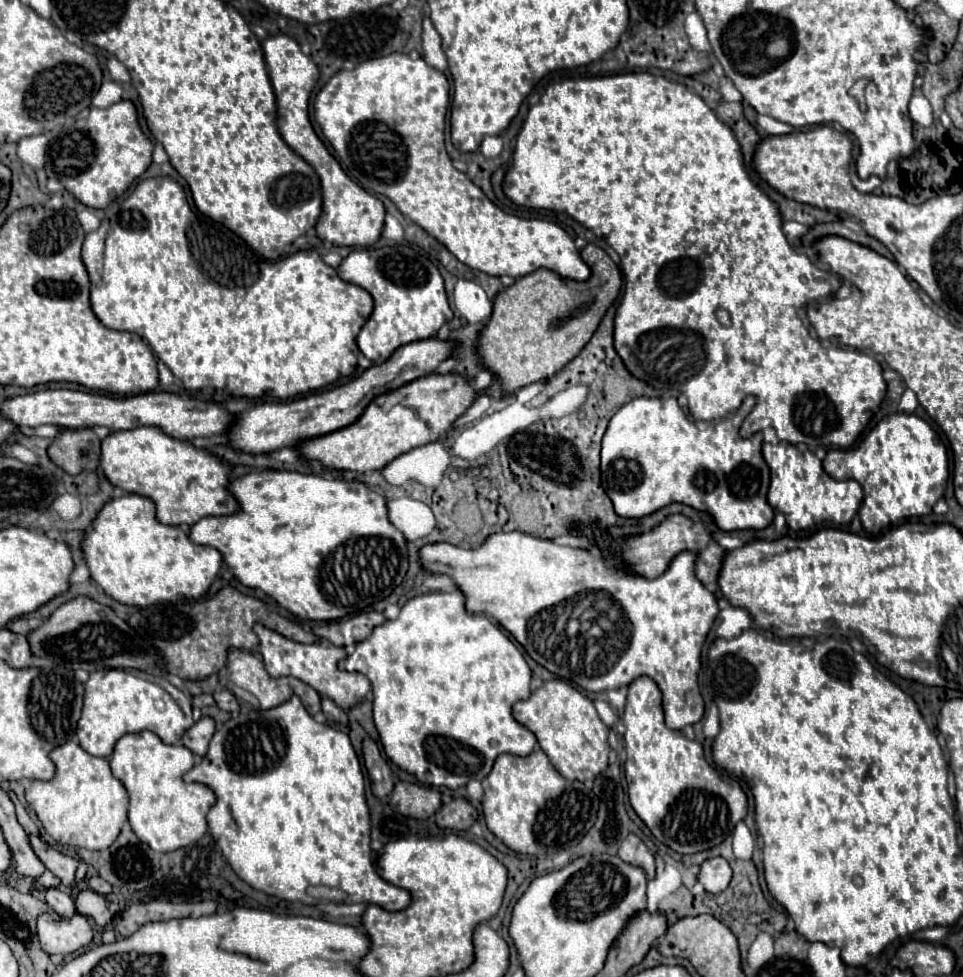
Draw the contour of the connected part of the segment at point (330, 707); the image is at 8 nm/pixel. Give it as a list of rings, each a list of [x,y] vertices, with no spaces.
[[[326,697],[322,699],[322,713],[326,715],[328,721],[340,721],[340,723],[346,723],[348,721],[346,713],[338,705],[334,705],[334,701],[330,701]]]

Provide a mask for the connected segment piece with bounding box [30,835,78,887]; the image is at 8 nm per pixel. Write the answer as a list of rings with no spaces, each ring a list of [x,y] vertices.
[[[30,835],[30,843],[32,843],[32,849],[38,855],[38,859],[46,865],[46,869],[50,869],[62,881],[64,887],[74,887],[76,885],[76,867],[78,867],[76,859],[66,857],[52,847],[46,847],[34,835]]]

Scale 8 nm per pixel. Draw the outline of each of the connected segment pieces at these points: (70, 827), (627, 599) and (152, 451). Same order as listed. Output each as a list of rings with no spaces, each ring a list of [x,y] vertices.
[[[68,741],[50,753],[56,765],[52,781],[32,781],[26,789],[26,801],[40,819],[44,831],[58,843],[90,851],[108,849],[128,815],[128,793],[112,775],[106,759],[86,753],[76,741]]]
[[[520,531],[490,535],[484,545],[470,551],[450,543],[426,545],[420,557],[428,571],[448,575],[456,581],[466,595],[466,609],[470,613],[482,611],[484,615],[492,615],[550,673],[586,691],[628,687],[632,679],[646,675],[658,683],[664,695],[664,715],[670,729],[684,729],[702,719],[704,699],[698,687],[700,653],[720,607],[718,599],[694,573],[696,553],[680,553],[668,571],[656,579],[632,573],[620,559],[606,557],[600,551],[564,547]]]
[[[136,427],[136,429],[130,429],[130,431],[116,431],[116,433],[108,435],[102,441],[100,467],[102,467],[104,475],[114,485],[118,485],[118,487],[122,487],[130,493],[150,497],[156,503],[158,521],[166,523],[166,525],[182,525],[182,523],[194,525],[202,517],[232,515],[240,509],[236,497],[228,489],[232,467],[228,463],[222,463],[210,451],[194,447],[190,441],[172,439],[170,435],[162,433],[162,429],[158,429],[158,427]]]

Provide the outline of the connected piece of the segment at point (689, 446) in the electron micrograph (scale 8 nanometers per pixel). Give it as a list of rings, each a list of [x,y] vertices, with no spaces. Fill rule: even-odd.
[[[748,396],[736,413],[717,423],[708,422],[706,429],[698,429],[696,423],[684,415],[676,397],[636,397],[634,401],[622,405],[610,419],[604,433],[600,467],[602,487],[612,499],[616,515],[626,519],[640,519],[676,501],[698,511],[708,511],[722,531],[768,527],[774,519],[774,509],[766,501],[770,469],[762,459],[762,433],[754,433],[748,439],[739,435],[743,420],[755,404],[755,397]]]

